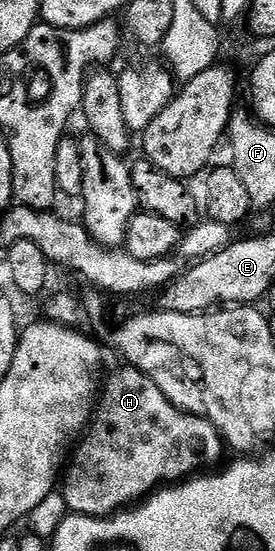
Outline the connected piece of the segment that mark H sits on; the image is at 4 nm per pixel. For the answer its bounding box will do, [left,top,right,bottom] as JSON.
[63,365,227,517]

